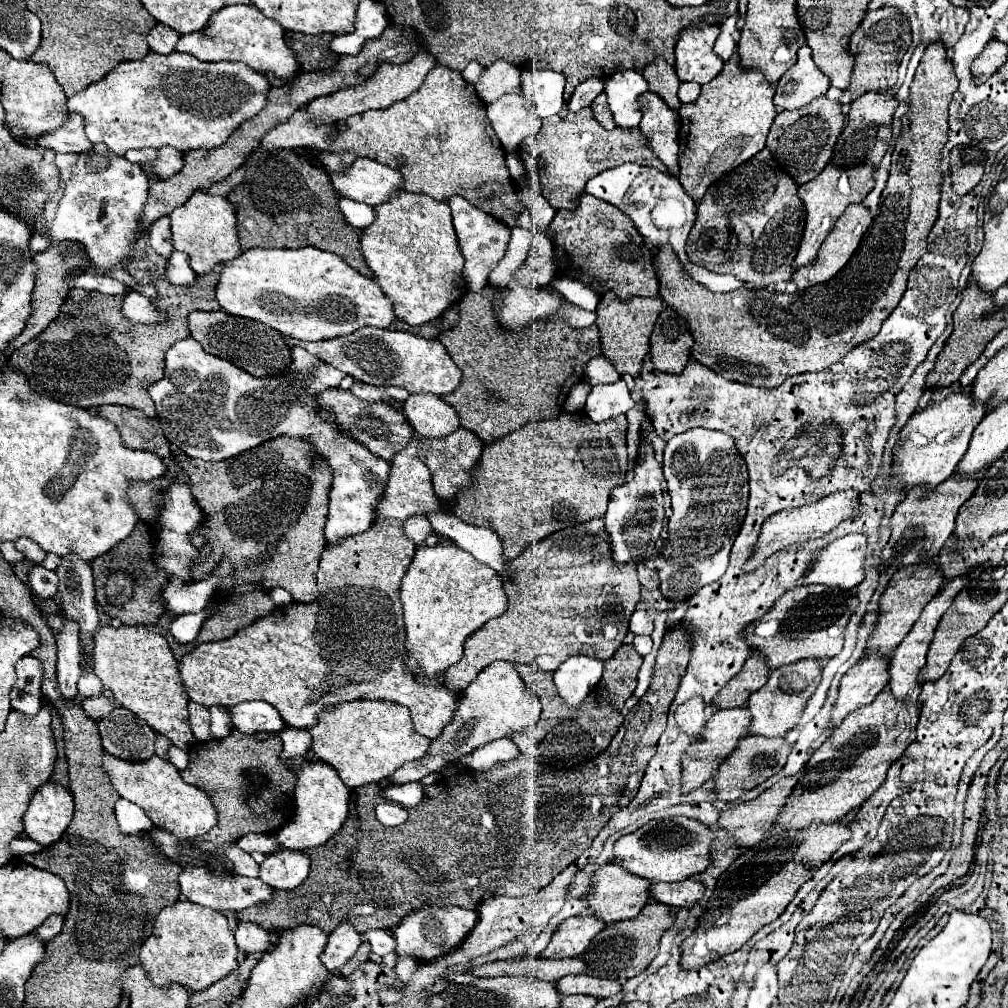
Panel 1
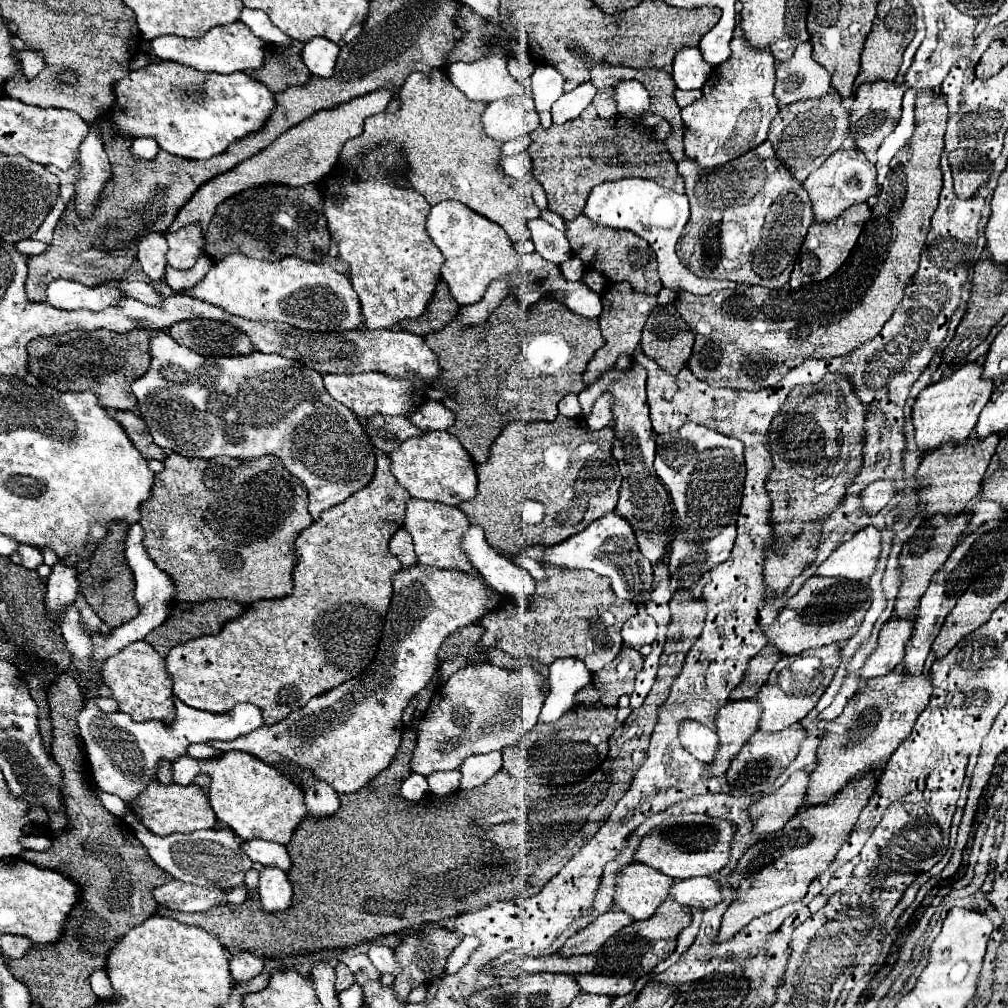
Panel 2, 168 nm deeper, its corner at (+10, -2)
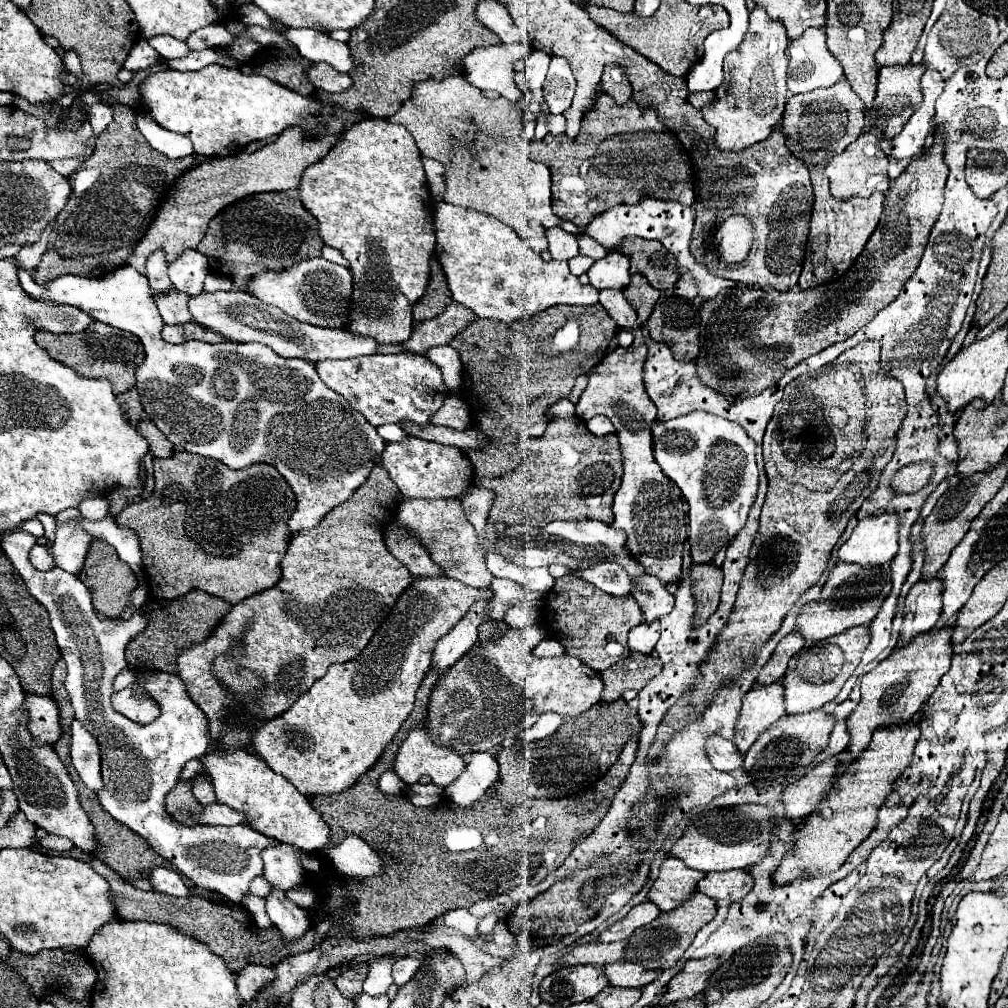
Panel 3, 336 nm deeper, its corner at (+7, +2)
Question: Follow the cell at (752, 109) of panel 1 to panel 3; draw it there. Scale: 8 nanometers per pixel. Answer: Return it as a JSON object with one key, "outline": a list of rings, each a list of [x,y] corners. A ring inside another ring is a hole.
{"outline":[[[755,7],[751,11],[751,25],[749,31],[745,33],[741,45],[725,55],[725,81],[723,85],[715,91],[717,99],[713,105],[703,109],[703,117],[705,121],[717,129],[717,147],[723,151],[741,151],[751,147],[757,141],[763,141],[771,135],[771,131],[779,125],[783,111],[785,111],[785,93],[787,93],[787,85],[785,85],[785,77],[787,77],[787,55],[785,49],[789,45],[787,33],[785,33],[785,25],[781,25],[781,21],[773,21],[765,9]]]}

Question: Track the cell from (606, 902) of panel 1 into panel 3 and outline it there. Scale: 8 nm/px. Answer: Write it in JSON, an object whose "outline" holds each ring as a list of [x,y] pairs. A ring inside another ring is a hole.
{"outline":[[[669,857],[663,861],[659,877],[649,891],[649,899],[661,909],[671,911],[689,901],[689,897],[697,891],[697,881],[701,881],[705,873],[689,869],[681,859]]]}

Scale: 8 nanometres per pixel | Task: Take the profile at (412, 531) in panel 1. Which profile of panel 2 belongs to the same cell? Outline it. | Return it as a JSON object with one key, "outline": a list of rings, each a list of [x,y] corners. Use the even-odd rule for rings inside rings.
{"outline":[[[398,529],[390,541],[390,551],[402,561],[404,567],[410,567],[416,563],[416,553],[412,547],[412,537],[404,529]]]}

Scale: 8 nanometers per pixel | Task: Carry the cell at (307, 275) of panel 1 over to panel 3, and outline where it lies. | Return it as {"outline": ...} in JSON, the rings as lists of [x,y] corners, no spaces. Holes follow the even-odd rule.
{"outline":[[[323,257],[305,259],[291,269],[277,273],[261,273],[251,279],[249,293],[259,297],[263,303],[279,307],[289,317],[317,325],[317,327],[343,327],[349,313],[349,301],[353,291],[353,277],[347,267],[325,261]]]}

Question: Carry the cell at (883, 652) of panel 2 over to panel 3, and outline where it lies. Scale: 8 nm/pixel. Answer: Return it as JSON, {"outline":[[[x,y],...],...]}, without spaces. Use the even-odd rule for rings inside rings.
{"outline":[[[921,579],[913,585],[909,595],[905,597],[905,619],[901,627],[899,645],[909,643],[921,633],[933,629],[941,615],[941,579]]]}

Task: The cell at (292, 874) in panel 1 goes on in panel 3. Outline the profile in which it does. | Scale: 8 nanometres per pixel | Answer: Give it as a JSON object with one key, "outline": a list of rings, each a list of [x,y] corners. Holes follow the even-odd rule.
{"outline":[[[273,889],[267,895],[267,915],[269,915],[273,927],[277,927],[281,931],[281,937],[285,941],[297,941],[309,929],[307,911],[297,907],[293,901],[289,901],[283,891]]]}

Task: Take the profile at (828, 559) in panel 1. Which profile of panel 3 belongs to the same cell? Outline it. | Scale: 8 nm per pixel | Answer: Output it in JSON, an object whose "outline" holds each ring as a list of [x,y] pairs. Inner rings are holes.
{"outline":[[[897,513],[871,515],[859,521],[851,537],[839,549],[839,561],[859,565],[889,563],[899,551],[899,525]]]}

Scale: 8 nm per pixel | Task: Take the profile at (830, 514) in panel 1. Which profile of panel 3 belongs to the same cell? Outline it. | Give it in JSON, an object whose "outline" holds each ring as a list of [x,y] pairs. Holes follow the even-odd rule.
{"outline":[[[929,461],[911,463],[897,471],[893,479],[893,489],[897,493],[917,493],[931,481],[931,477],[933,477],[933,463]]]}

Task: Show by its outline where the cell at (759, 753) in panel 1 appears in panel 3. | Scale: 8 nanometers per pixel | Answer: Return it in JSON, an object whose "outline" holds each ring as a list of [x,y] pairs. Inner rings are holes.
{"outline":[[[815,709],[803,715],[781,717],[765,733],[761,733],[761,737],[745,753],[743,769],[747,771],[747,775],[753,777],[753,783],[757,787],[765,787],[765,785],[777,783],[777,779],[781,779],[783,773],[787,773],[789,769],[809,767],[813,759],[829,745],[829,735],[835,727],[835,721],[837,721],[835,715],[823,709]]]}

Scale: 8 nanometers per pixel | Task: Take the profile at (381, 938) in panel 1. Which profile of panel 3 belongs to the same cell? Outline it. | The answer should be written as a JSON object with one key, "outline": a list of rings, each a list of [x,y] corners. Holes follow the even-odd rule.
{"outline":[[[401,957],[401,961],[397,959],[393,963],[393,979],[395,979],[395,983],[397,985],[405,985],[407,981],[411,981],[421,965],[423,963],[417,957]]]}

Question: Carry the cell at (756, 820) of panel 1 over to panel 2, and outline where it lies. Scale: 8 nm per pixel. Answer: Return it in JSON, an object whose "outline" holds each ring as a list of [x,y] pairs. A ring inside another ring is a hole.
{"outline":[[[796,771],[788,777],[788,781],[770,795],[764,795],[758,803],[750,805],[750,821],[754,833],[766,835],[782,829],[786,821],[796,815],[802,805],[804,793],[808,787],[808,773]]]}

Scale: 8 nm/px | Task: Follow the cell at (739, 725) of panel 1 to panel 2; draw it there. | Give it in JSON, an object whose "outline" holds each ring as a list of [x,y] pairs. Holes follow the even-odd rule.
{"outline":[[[754,699],[730,701],[726,707],[718,711],[718,717],[714,723],[720,739],[718,757],[714,757],[714,765],[704,765],[706,773],[710,773],[712,777],[726,773],[730,761],[738,755],[740,747],[758,729],[760,711],[762,709]]]}

